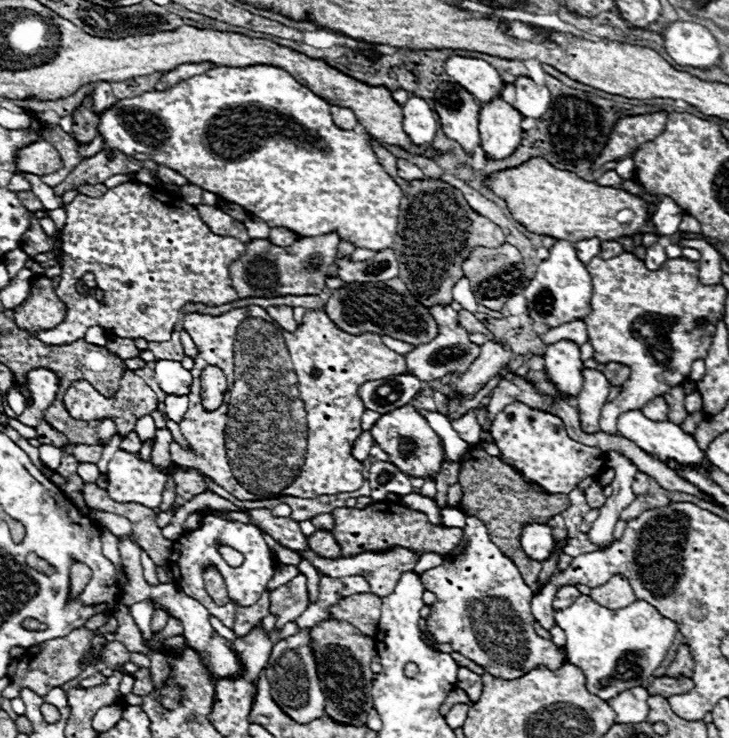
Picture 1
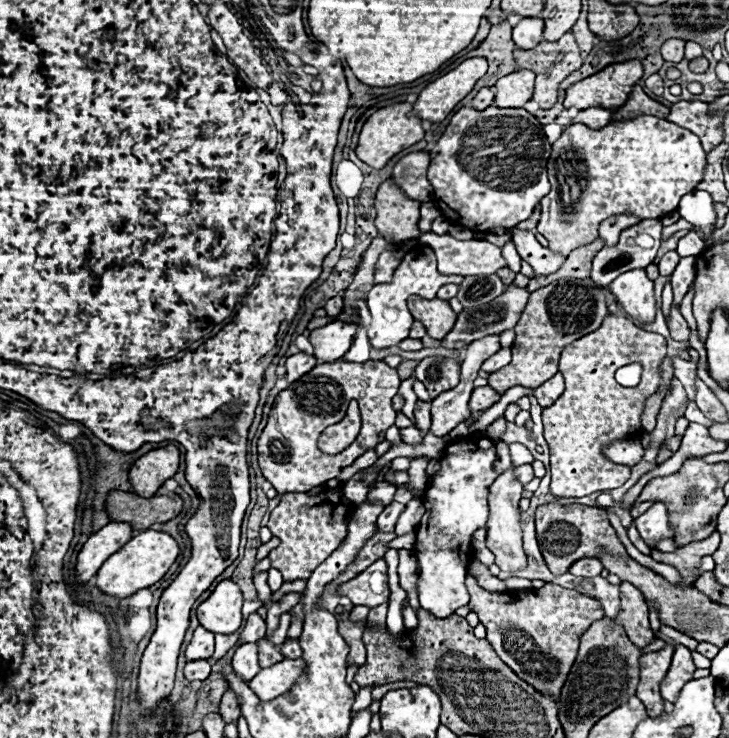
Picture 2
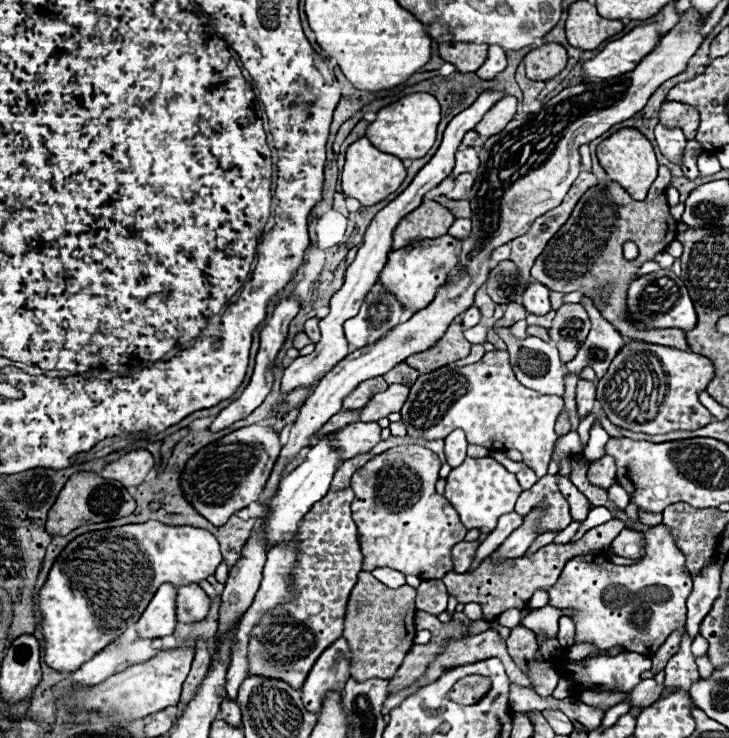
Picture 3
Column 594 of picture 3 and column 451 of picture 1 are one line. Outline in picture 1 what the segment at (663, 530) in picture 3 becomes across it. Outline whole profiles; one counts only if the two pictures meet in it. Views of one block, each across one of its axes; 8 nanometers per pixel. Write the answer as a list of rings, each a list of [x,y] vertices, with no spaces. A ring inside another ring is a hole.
[[[466,516],[466,526],[464,526],[464,536],[460,546],[452,550],[444,558],[444,564],[426,570],[420,574],[422,584],[426,590],[436,594],[436,602],[430,606],[430,616],[426,618],[426,628],[432,634],[432,638],[438,644],[450,644],[456,652],[462,656],[474,660],[476,664],[484,666],[486,672],[492,676],[504,678],[504,680],[514,680],[524,674],[528,674],[534,666],[548,666],[548,668],[560,668],[566,662],[566,650],[556,648],[552,640],[540,638],[534,632],[534,616],[530,610],[530,598],[532,598],[532,588],[522,580],[516,564],[504,556],[496,544],[488,538],[486,526],[472,516]]]

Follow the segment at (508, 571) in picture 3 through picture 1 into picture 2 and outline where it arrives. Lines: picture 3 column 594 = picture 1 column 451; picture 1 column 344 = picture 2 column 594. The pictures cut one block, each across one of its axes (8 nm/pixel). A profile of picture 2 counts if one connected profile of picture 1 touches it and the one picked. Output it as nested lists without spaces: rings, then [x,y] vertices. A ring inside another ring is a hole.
[[[548,502],[536,508],[536,538],[542,550],[542,556],[546,560],[546,566],[550,568],[550,572],[554,574],[564,574],[568,572],[568,568],[578,560],[578,558],[590,558],[596,556],[600,558],[602,552],[610,552],[612,556],[628,556],[624,544],[618,540],[614,528],[608,522],[608,514],[602,508],[592,508],[592,506],[582,506],[582,504],[558,504],[558,502]]]

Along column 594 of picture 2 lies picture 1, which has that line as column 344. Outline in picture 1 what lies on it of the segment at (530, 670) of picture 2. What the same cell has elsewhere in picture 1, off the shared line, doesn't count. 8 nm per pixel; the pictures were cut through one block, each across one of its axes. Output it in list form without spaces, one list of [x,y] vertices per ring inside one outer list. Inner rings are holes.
[[[368,592],[368,594],[354,594],[344,598],[332,608],[332,618],[350,622],[356,626],[360,632],[374,636],[376,626],[380,620],[380,608],[382,608],[382,598]]]

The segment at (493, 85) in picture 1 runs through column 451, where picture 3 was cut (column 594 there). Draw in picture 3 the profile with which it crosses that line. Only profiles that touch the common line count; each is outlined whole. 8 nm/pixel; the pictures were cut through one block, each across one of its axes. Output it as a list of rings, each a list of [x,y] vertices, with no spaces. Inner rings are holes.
[[[656,24],[636,26],[620,40],[610,42],[600,54],[584,64],[584,74],[590,78],[614,78],[634,70],[634,66],[650,54],[660,42]]]

